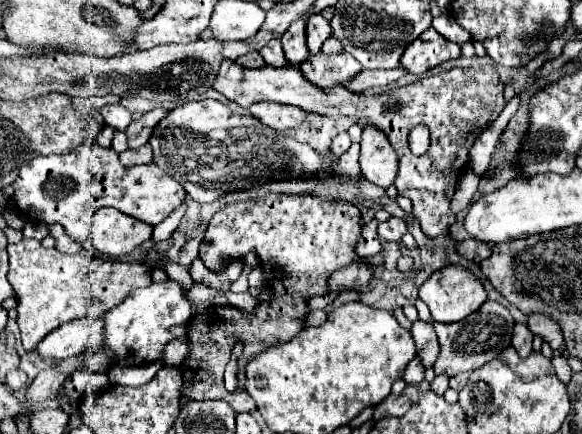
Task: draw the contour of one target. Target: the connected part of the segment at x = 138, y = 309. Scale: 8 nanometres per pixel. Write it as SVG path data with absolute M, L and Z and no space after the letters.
M165 280L161 284L153 282L147 288L139 288L123 300L123 304L111 308L105 314L105 348L113 354L113 366L145 366L159 360L161 350L173 338L167 328L173 324L183 324L191 318L191 304L185 298L183 288L175 280Z

